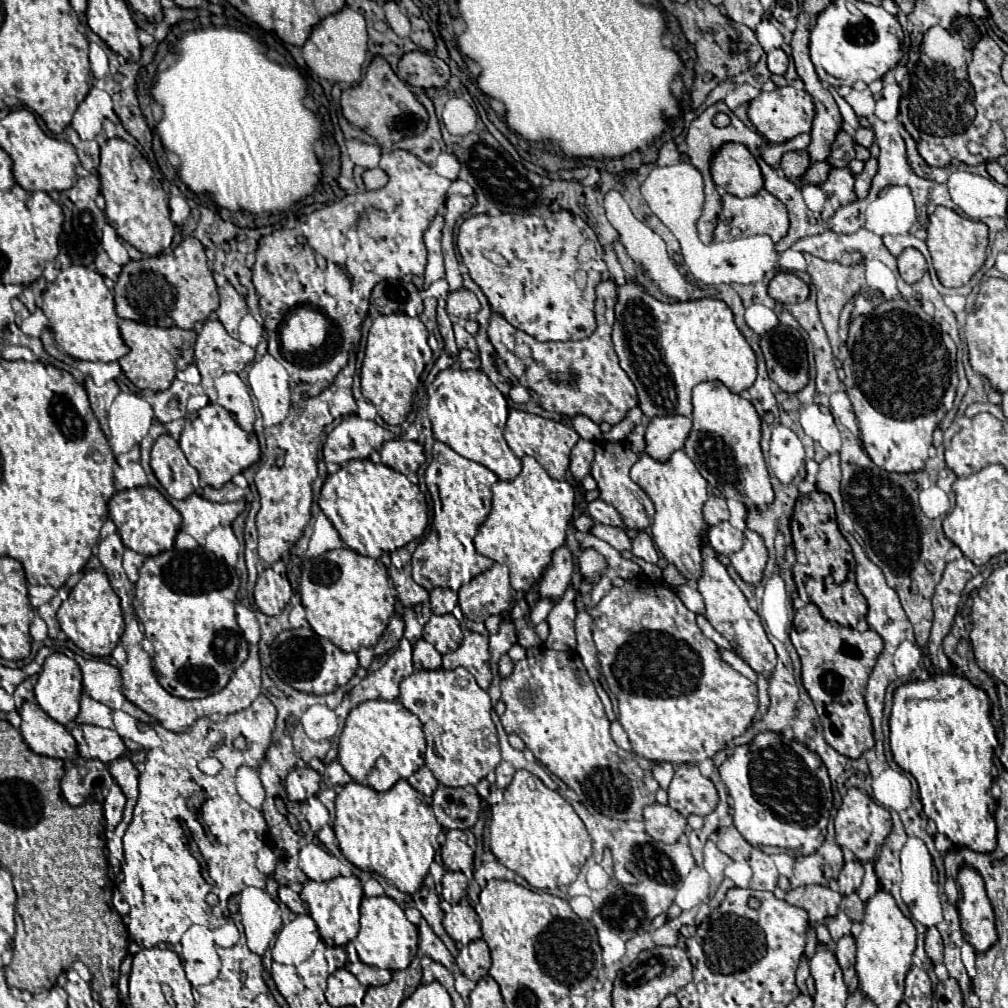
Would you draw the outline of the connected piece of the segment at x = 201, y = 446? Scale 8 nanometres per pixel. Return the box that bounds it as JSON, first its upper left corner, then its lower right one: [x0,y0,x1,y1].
[179,404,259,488]

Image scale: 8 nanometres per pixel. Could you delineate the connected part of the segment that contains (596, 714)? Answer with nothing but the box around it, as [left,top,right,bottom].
[501,650,659,820]

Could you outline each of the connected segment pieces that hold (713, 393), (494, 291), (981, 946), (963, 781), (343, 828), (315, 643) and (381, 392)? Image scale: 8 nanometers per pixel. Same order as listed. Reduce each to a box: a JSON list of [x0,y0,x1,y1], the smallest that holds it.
[[685,380,773,508],[457,210,609,342],[955,866,997,952],[891,670,997,852],[333,780,441,894],[271,628,359,694],[361,314,433,424]]

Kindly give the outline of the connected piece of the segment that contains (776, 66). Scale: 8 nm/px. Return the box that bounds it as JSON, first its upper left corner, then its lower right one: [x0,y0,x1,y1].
[767,48,787,76]

